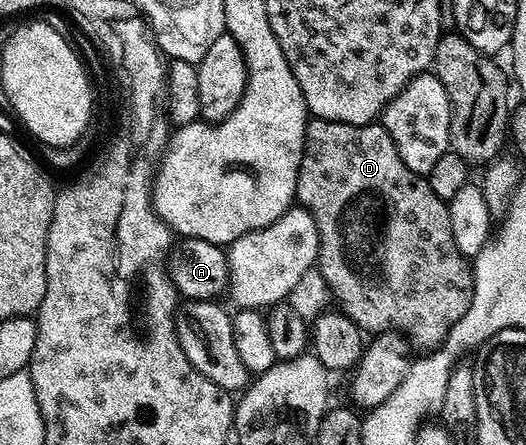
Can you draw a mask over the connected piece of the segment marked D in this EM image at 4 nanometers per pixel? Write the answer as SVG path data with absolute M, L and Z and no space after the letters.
M313 117L305 127L305 154L299 167L297 176L297 196L300 208L308 211L315 219L317 230L319 231L319 251L317 252L316 268L320 269L323 279L329 284L332 296L337 299L340 312L346 317L350 317L366 334L376 335L389 330L397 330L404 333L412 341L414 346L422 345L422 350L432 351L451 331L459 319L467 311L467 307L473 298L473 274L466 260L458 252L451 235L451 215L446 202L431 191L428 176L411 171L403 159L399 159L399 151L387 135L387 131L379 124L352 125L351 123L339 123L338 121L328 121L322 117Z

